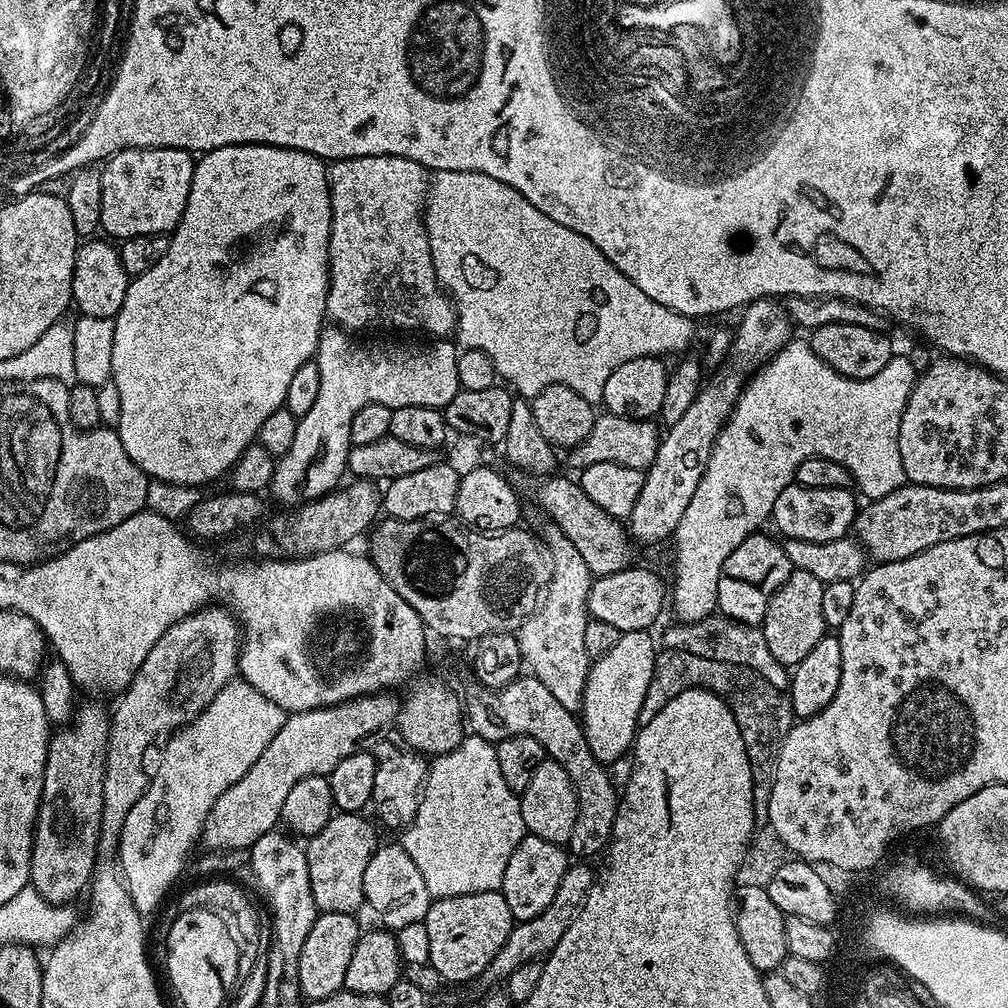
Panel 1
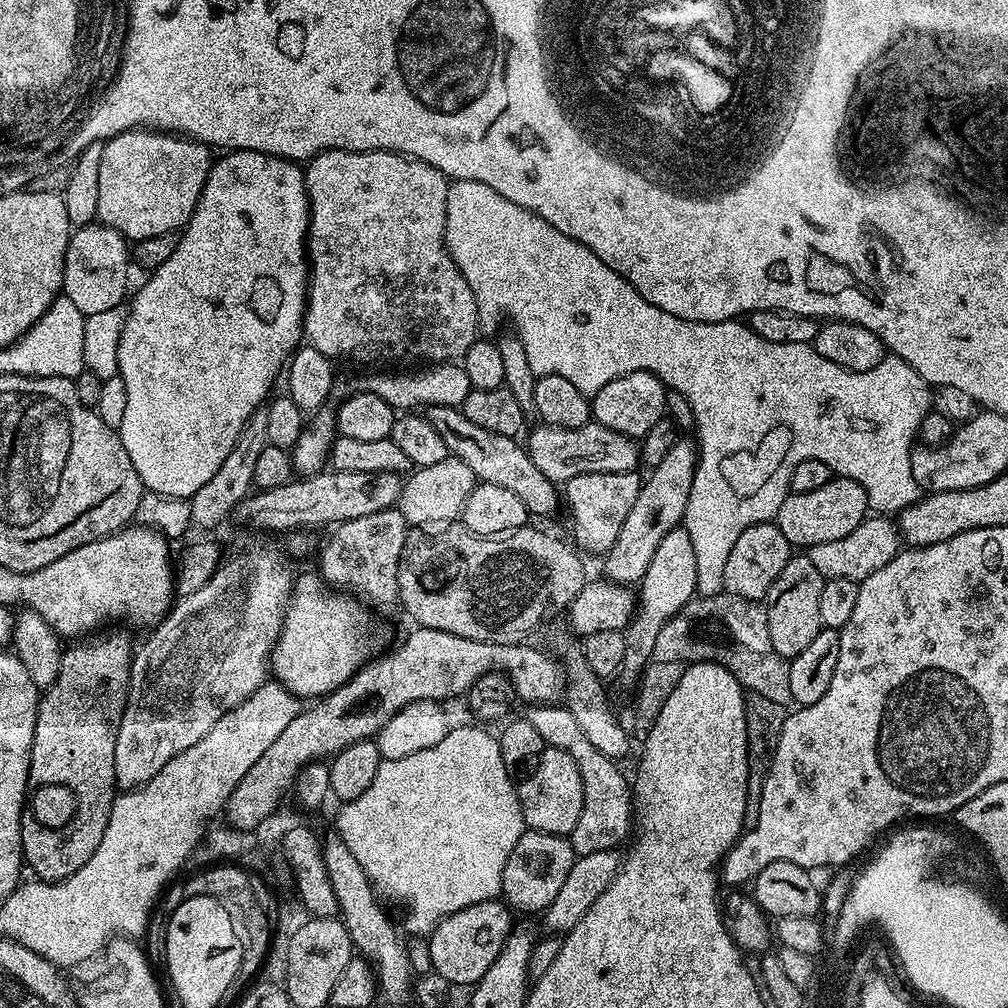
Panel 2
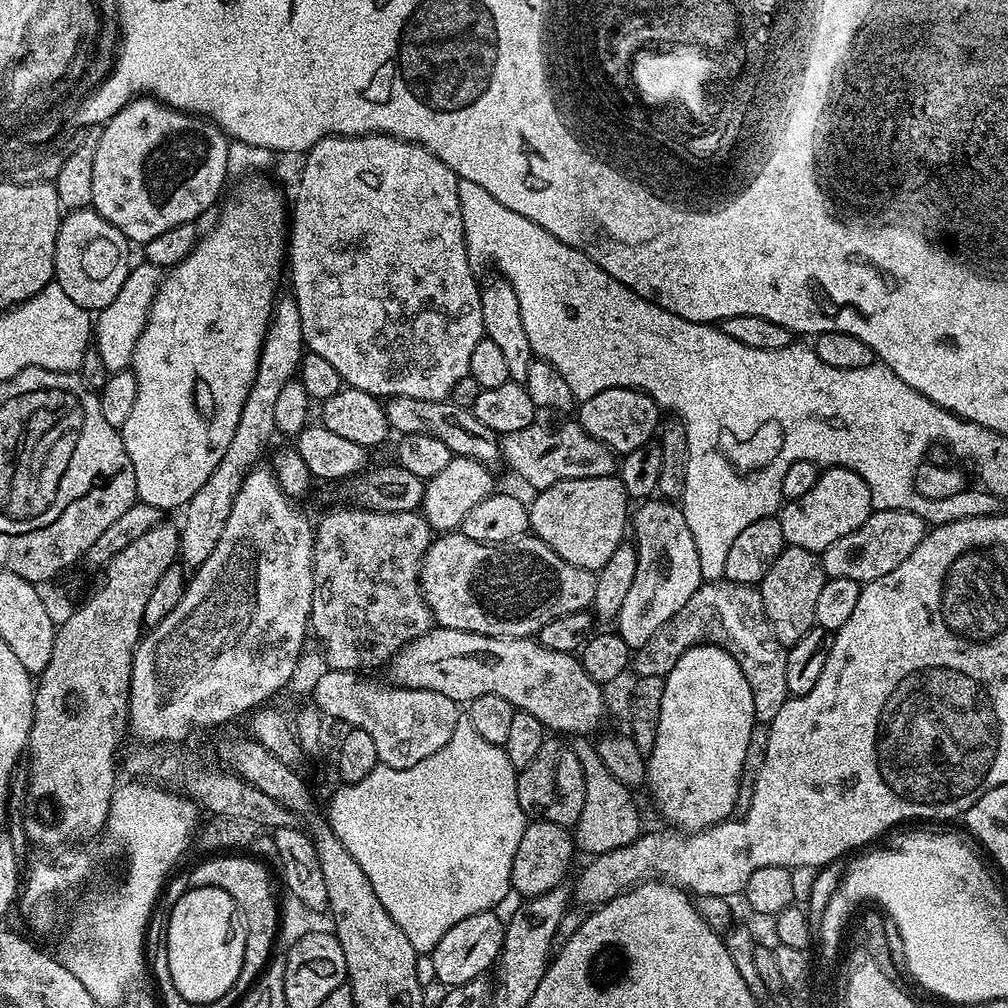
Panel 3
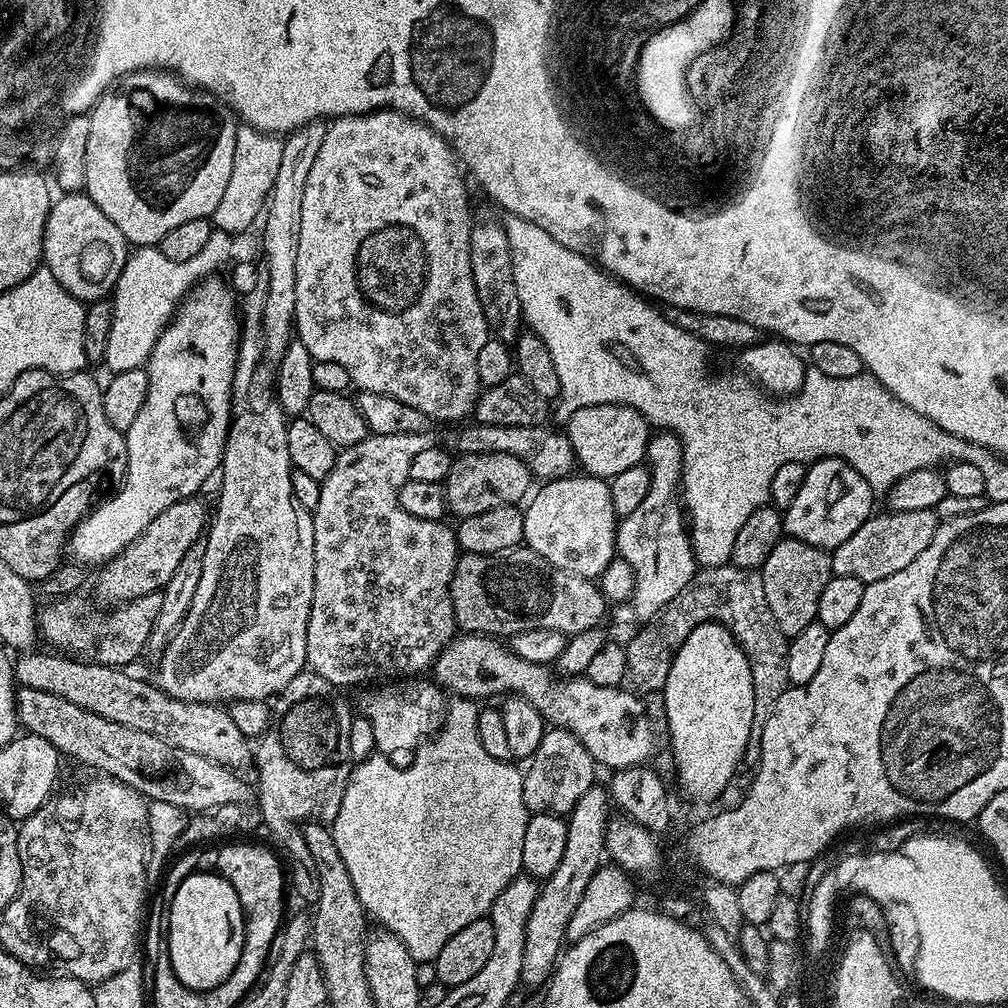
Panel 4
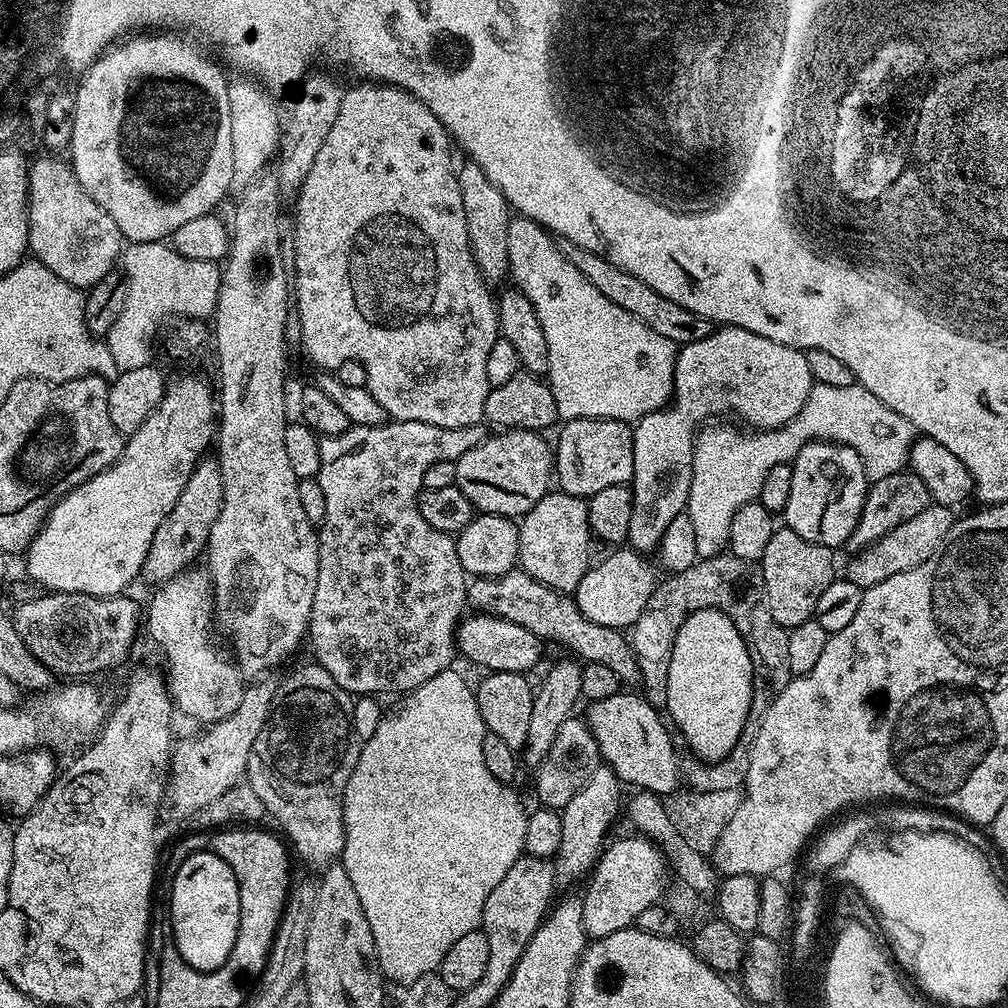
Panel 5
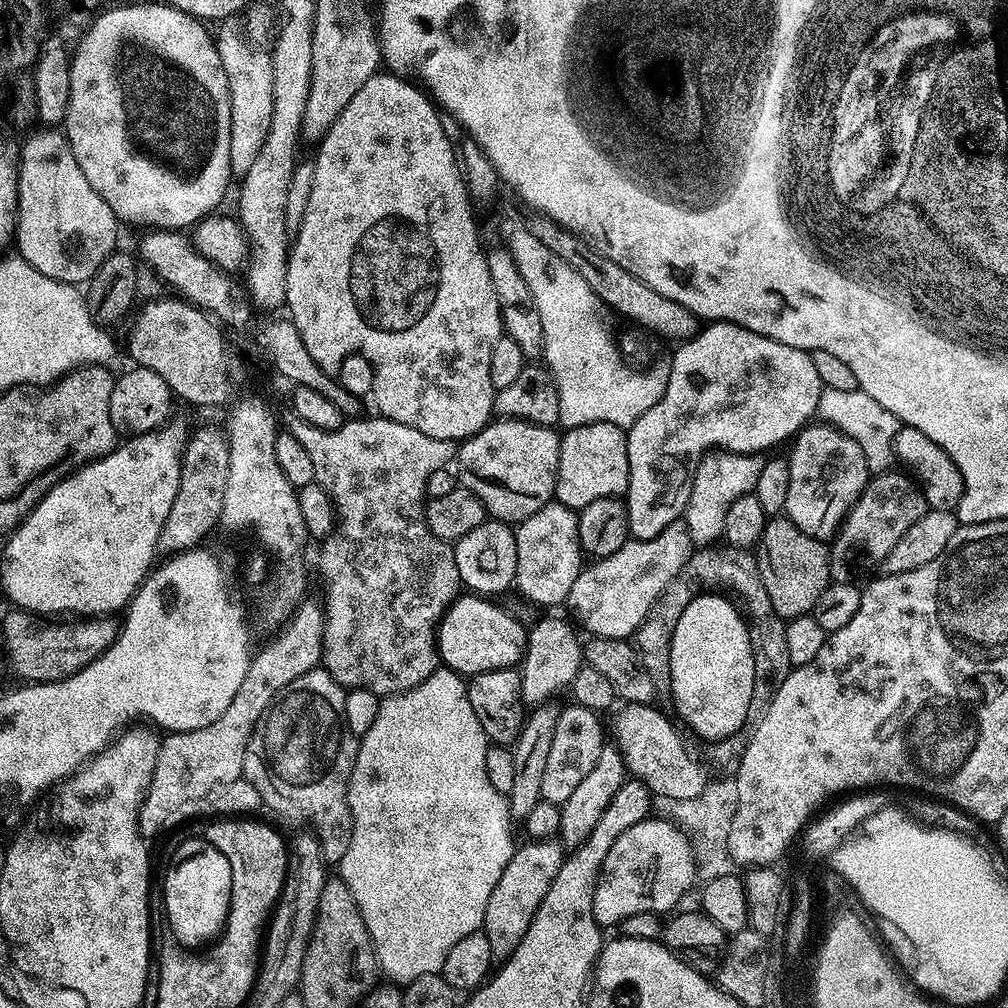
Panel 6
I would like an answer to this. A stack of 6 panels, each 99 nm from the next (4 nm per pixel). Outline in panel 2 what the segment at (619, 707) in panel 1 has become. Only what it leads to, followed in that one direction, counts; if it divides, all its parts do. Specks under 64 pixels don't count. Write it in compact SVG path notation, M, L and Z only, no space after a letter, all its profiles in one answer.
M681 526L670 530L670 534L658 542L658 550L654 550L654 558L650 558L650 566L646 566L646 574L639 582L635 613L628 621L627 628L623 629L626 642L624 668L627 671L639 673L652 660L658 630L662 630L671 616L696 595L694 548L690 546L690 534Z

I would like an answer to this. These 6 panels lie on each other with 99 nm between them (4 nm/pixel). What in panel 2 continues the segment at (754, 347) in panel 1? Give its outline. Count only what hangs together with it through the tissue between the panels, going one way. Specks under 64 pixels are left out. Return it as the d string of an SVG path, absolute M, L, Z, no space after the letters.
M677 438L674 446L666 450L666 458L643 477L638 498L634 498L634 506L630 506L630 514L626 514L626 522L622 522L614 546L603 553L603 575L613 584L639 585L646 574L646 566L650 566L650 558L654 558L654 550L658 550L658 542L662 542L670 530L681 527L686 502L690 502L690 486L694 486L698 455L697 445L688 440Z

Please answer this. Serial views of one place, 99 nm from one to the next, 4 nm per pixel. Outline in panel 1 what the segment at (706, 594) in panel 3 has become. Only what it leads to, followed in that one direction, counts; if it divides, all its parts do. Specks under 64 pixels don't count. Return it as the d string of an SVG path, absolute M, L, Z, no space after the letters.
M713 614L693 624L672 622L664 632L662 644L670 650L686 650L702 658L714 658L714 662L734 662L750 666L750 670L758 670L758 674L762 674L762 678L766 678L770 686L778 686L781 690L788 687L789 669L780 664L774 654L770 654L770 646L766 646L766 638L757 625L743 624L723 614Z

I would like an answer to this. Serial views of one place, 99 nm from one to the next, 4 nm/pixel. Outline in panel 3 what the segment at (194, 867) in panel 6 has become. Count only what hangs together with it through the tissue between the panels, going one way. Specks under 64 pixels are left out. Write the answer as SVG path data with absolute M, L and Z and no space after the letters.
M214 886L190 888L166 916L168 977L193 1006L210 1006L240 977L244 961L244 926L234 898Z

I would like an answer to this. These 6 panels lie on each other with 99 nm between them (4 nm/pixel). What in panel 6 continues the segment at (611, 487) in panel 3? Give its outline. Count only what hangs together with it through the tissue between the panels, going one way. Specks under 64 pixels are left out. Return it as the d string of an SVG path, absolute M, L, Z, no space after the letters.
M553 502L515 525L518 566L514 588L530 603L563 605L567 601L570 588L586 560L580 550L579 521L580 517L573 509Z

